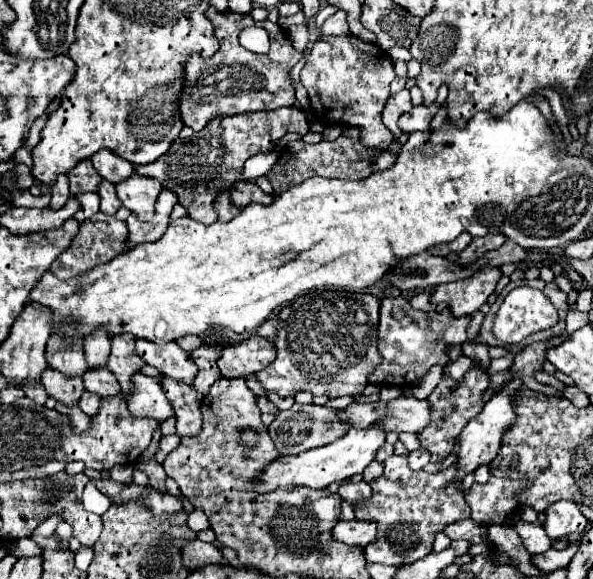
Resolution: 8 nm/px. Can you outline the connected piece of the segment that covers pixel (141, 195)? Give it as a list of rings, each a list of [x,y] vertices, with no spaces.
[[[132,173],[132,177],[124,183],[116,185],[116,193],[126,209],[130,209],[140,221],[150,221],[154,215],[156,199],[162,191],[162,185],[156,179],[140,177]]]

